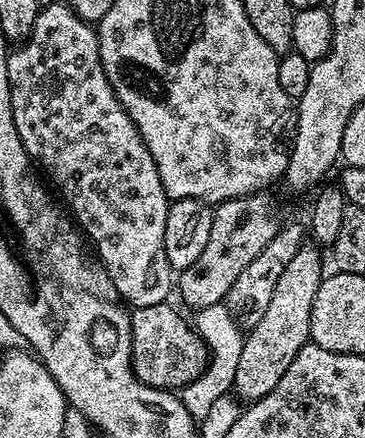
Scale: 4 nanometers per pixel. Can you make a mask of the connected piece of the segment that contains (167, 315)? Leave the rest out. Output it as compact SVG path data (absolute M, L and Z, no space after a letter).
M172 303L132 309L132 369L142 383L155 389L179 391L204 374L209 351L195 328Z

